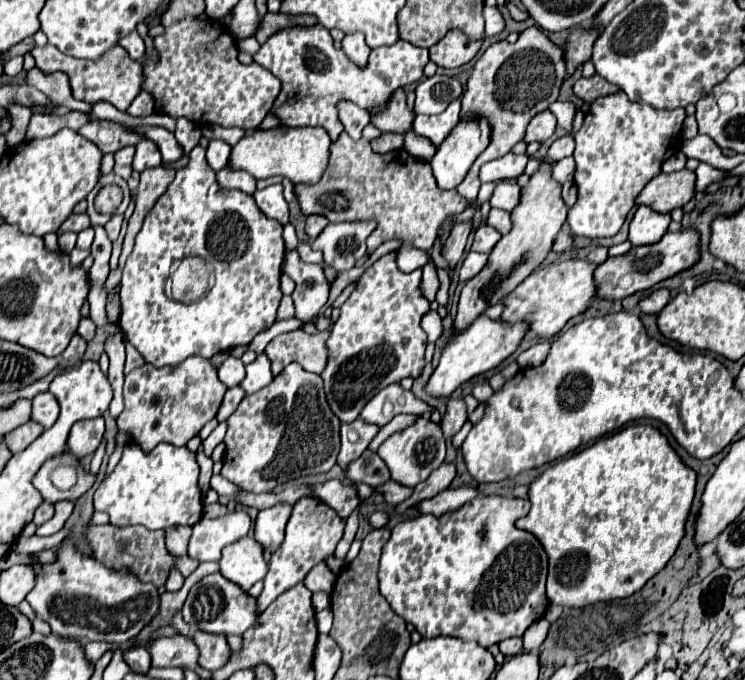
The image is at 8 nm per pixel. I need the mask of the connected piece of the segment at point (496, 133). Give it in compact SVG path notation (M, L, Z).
M532 26L532 28L526 28L514 44L510 44L506 40L492 44L476 62L472 76L468 80L468 88L462 96L462 114L464 116L476 114L476 116L488 118L490 126L492 126L492 138L490 138L488 148L472 164L464 182L456 188L468 202L474 200L478 194L480 166L484 162L490 162L490 160L496 160L496 158L502 158L504 154L508 154L512 150L512 146L522 140L528 122L536 114L544 112L558 98L560 86L564 82L564 74L566 74L562 56L564 56L562 48L554 46L542 34L540 28Z

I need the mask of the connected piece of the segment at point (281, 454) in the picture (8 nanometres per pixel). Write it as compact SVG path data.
M298 364L284 368L272 384L246 396L228 418L222 476L246 492L270 492L288 480L328 472L340 450L340 420L330 410L322 378Z

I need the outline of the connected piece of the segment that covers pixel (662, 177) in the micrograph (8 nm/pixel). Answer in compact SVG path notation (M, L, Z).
M680 170L672 174L658 174L652 178L638 194L638 206L650 206L656 212L672 212L674 208L682 208L694 196L694 172Z

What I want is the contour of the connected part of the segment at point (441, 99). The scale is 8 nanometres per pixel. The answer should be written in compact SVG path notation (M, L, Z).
M434 74L416 86L416 114L440 114L446 106L462 96L462 84L456 78Z

